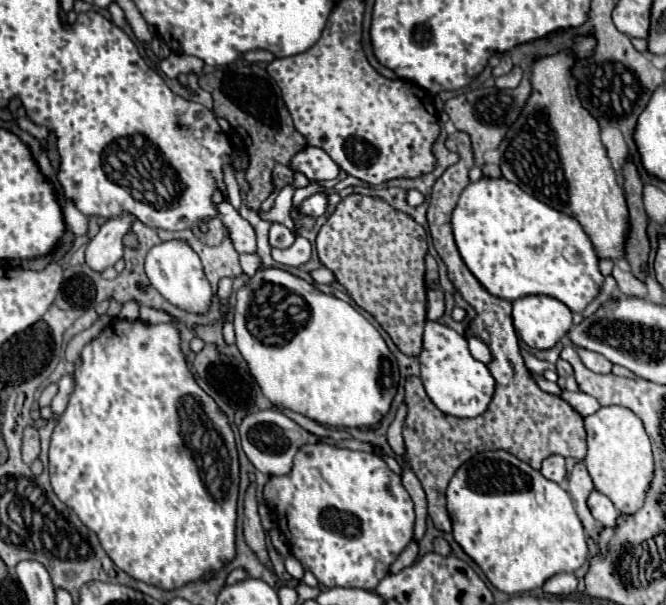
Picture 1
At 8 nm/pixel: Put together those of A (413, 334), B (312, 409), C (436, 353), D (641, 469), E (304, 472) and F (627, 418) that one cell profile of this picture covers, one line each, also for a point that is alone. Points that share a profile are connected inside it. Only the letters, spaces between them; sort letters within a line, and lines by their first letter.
A
B
C
D F
E

